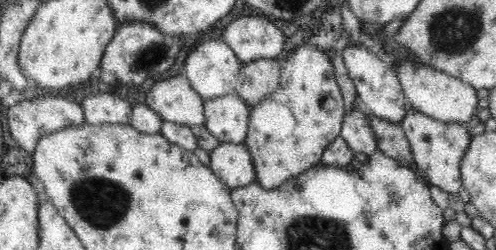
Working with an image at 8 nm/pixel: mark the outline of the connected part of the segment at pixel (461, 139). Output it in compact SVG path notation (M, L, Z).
M407 105L407 113L400 126L410 144L410 154L417 165L417 172L423 174L429 185L437 186L450 195L458 195L463 187L460 163L462 155L473 137L467 131L467 123L443 123L413 110Z

